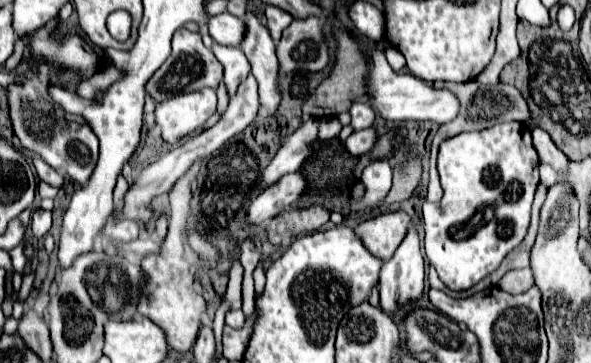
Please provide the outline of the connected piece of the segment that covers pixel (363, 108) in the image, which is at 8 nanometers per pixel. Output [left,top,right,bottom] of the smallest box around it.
[350,102,376,130]

